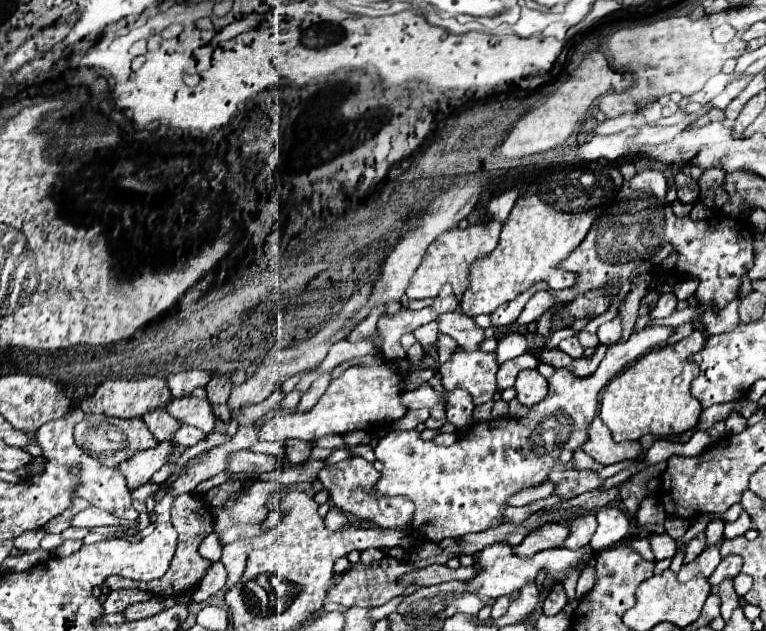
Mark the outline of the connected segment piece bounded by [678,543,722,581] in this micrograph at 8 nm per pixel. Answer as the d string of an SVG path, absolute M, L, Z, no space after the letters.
M720 543L714 545L714 547L704 549L696 561L692 561L692 563L688 563L688 565L682 565L682 569L678 571L678 579L680 579L680 581L688 581L688 579L694 579L696 575L704 575L704 577L712 575L712 571L714 571L714 569L718 567L718 563L722 561L718 549L720 549Z

